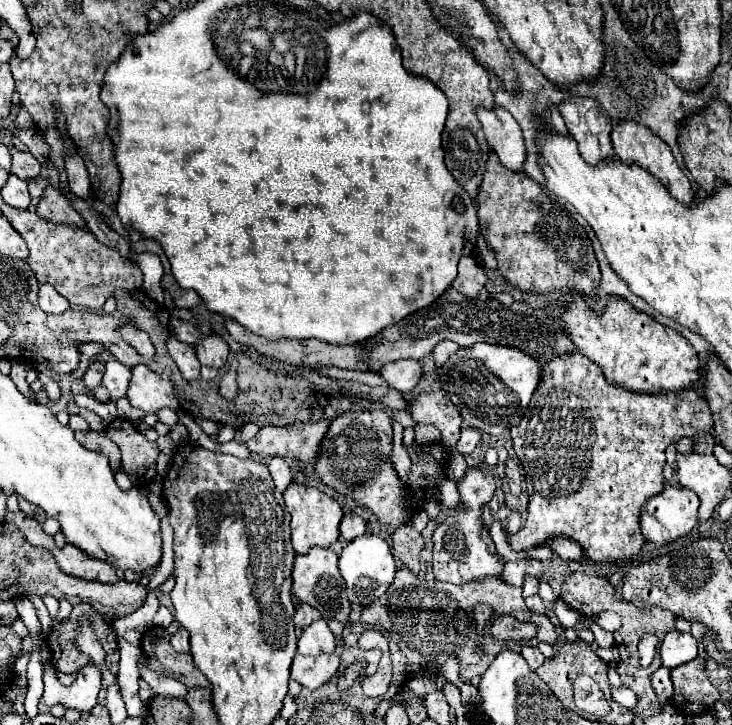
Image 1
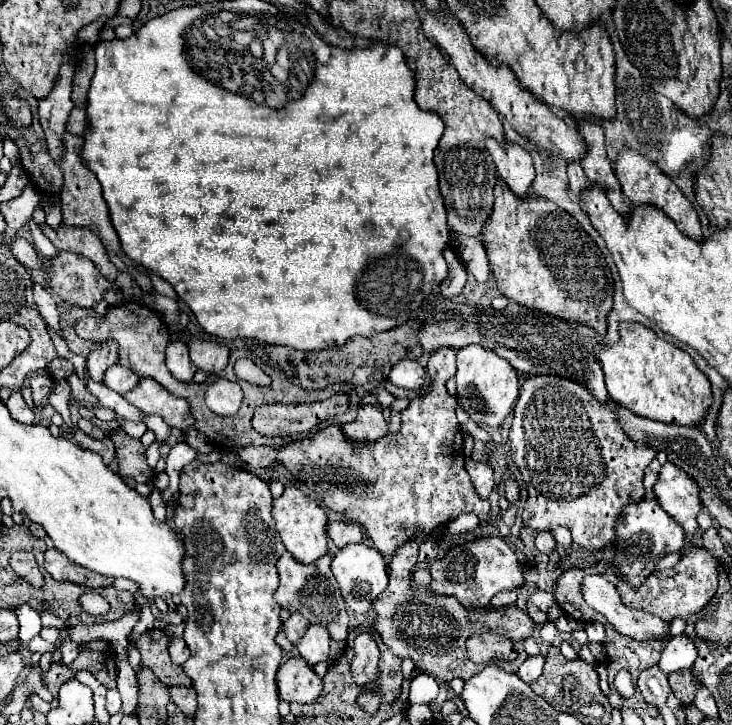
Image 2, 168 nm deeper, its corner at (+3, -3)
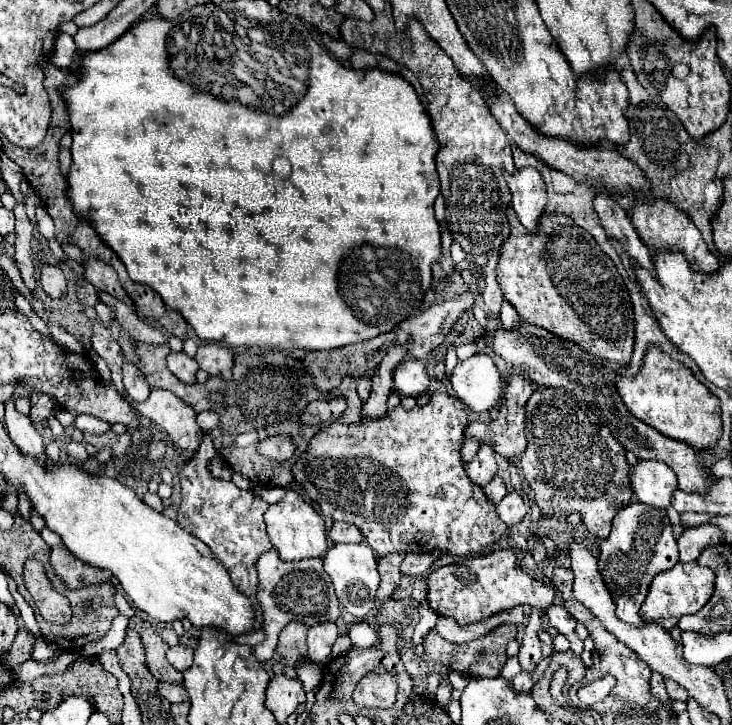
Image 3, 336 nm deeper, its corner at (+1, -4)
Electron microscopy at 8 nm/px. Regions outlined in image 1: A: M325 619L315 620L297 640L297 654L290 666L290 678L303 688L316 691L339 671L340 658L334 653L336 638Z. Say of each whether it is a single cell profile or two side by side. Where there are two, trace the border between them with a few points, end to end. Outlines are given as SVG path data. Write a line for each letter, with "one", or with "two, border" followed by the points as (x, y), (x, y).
A: two, border (297, 653), (303, 657), (315, 656), (320, 653), (333, 653)

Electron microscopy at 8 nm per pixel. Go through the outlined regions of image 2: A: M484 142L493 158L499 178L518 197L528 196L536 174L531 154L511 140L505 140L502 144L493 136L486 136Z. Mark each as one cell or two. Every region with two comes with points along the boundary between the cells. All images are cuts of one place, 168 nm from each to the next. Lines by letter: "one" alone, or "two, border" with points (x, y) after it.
A: one

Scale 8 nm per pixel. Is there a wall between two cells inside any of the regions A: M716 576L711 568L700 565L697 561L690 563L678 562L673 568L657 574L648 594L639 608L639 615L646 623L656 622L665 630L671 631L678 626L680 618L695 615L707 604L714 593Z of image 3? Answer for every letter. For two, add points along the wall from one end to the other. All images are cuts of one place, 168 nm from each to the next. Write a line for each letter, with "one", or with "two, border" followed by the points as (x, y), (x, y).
A: one

